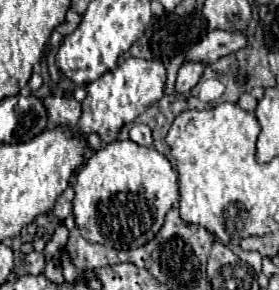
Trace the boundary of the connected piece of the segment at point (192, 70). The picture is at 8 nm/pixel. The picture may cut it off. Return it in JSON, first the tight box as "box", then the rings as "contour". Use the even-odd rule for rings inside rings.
{"box":[176,62,206,94],"contour":[[[192,62],[182,64],[182,68],[178,70],[178,78],[176,78],[176,92],[188,94],[200,82],[204,68],[206,68],[204,64],[192,64]]]}

